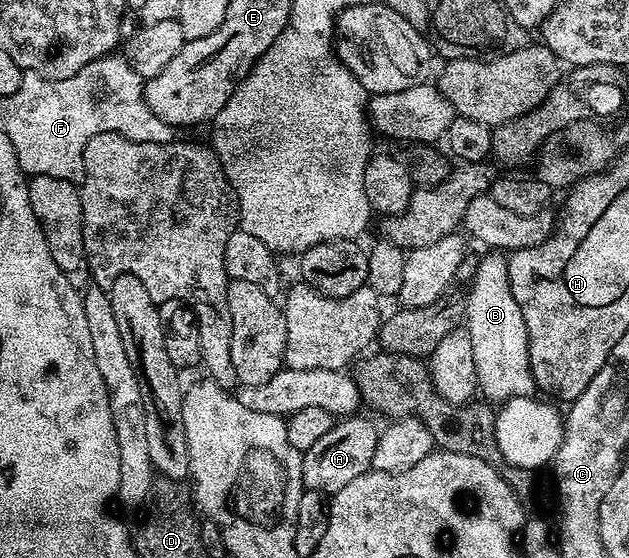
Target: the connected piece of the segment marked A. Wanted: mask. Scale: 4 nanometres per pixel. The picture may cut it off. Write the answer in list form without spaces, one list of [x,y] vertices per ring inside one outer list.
[[[352,415],[347,419],[337,420],[326,435],[322,435],[309,449],[303,450],[302,479],[305,490],[313,489],[319,493],[331,495],[342,491],[346,483],[358,479],[358,475],[367,473],[373,468],[372,460],[378,429],[366,418],[360,416]]]

